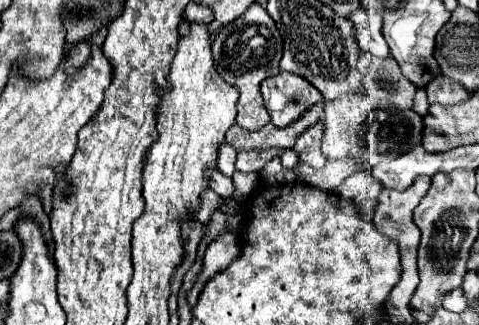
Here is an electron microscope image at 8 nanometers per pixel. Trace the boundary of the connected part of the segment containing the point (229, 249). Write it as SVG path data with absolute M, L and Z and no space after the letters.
M226 233L226 235L218 237L216 241L212 241L212 243L208 245L208 249L206 249L206 253L204 253L204 259L202 259L202 261L204 261L204 263L202 263L202 271L198 273L198 277L196 277L196 281L194 281L194 287L186 293L186 301L188 301L190 307L196 305L198 295L200 295L200 291L204 289L206 281L208 281L210 277L214 277L216 273L224 271L224 269L238 257L238 253L240 253L238 241L236 241L236 237L234 237L232 233Z

